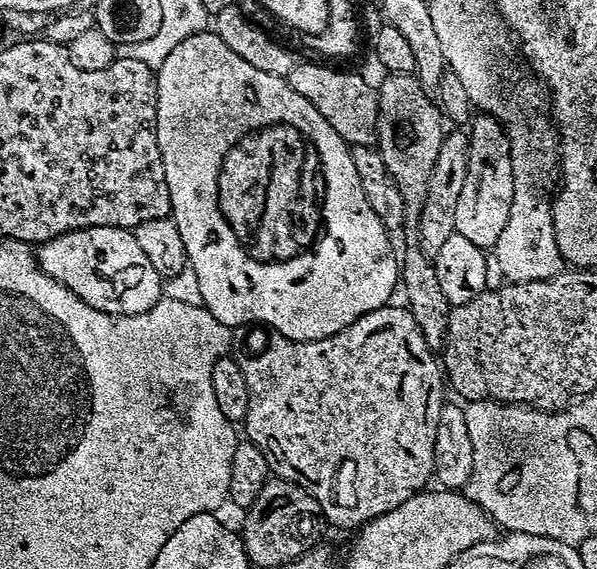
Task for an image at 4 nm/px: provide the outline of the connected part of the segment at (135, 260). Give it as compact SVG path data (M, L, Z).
M116 227L77 229L45 242L37 250L36 256L47 273L57 278L58 281L65 282L78 297L105 313L115 313L121 317L140 315L161 301L164 296L164 278L156 271L156 267L152 267L152 262L144 255L140 243L136 243L133 232L128 229Z

